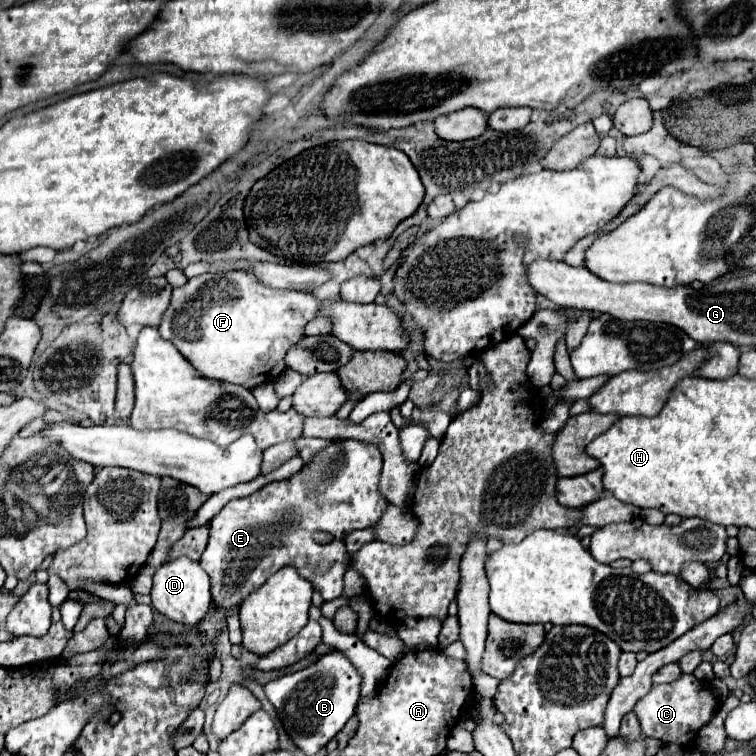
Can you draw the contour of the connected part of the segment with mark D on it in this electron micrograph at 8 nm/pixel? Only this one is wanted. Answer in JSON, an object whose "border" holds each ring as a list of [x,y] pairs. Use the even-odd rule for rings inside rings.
{"border":[[[182,556],[182,558],[162,564],[156,570],[154,584],[152,584],[152,606],[166,618],[170,618],[178,624],[196,626],[204,618],[204,614],[210,610],[210,602],[212,602],[210,580],[198,562],[192,562]]]}

